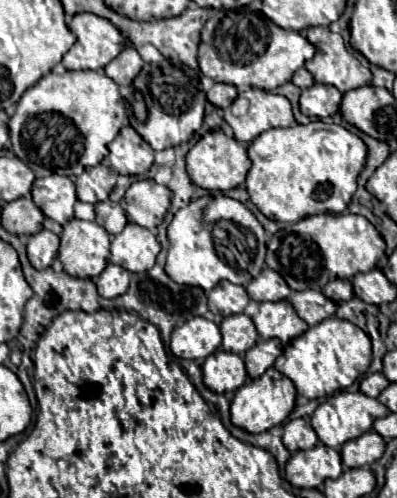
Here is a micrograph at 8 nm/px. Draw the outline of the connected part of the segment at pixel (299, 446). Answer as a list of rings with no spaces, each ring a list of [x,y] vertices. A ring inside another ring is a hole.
[[[292,419],[284,425],[282,441],[290,453],[296,453],[296,451],[314,447],[318,443],[318,437],[312,425],[308,423],[308,419]]]

